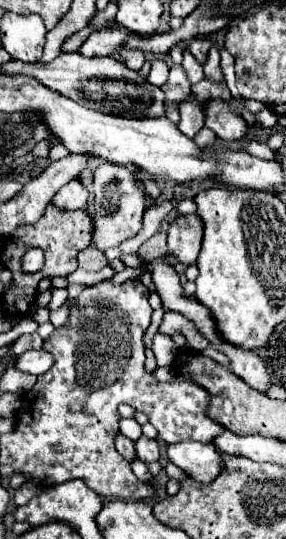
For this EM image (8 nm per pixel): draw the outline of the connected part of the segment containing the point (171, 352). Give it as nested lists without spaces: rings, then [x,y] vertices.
[[[155,334],[155,338],[153,338],[153,354],[155,354],[155,360],[157,360],[157,368],[173,366],[175,358],[177,358],[177,346],[173,344],[171,336]]]

